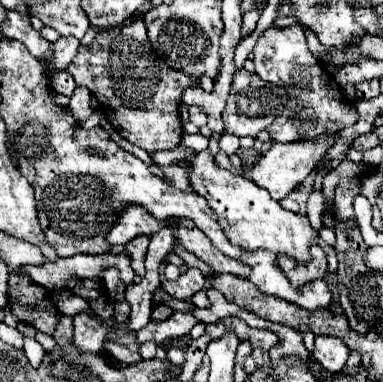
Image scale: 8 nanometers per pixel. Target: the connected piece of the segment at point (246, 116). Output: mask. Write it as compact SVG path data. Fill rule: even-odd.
M246 69L236 71L232 87L230 87L228 103L222 111L226 133L238 135L238 137L246 137L246 135L256 137L262 129L266 129L284 111L286 101L288 101L288 91L284 91L284 87L264 83L256 73L250 73Z

